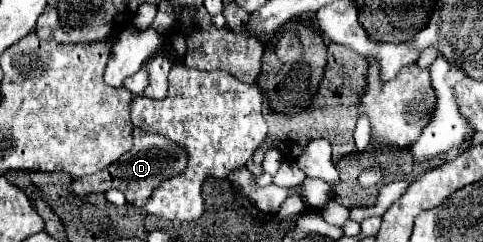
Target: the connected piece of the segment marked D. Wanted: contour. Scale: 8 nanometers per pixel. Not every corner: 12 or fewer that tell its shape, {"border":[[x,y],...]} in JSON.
{"border":[[133,127],[133,147],[71,181],[73,195],[119,189],[141,207],[161,179],[185,169],[185,151]]}

